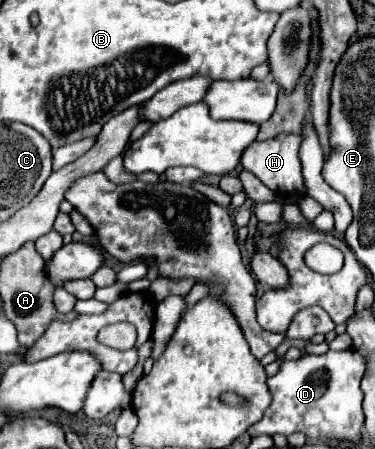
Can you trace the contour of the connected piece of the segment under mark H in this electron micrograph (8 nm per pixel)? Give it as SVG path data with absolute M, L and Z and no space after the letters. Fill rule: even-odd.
M278 134L276 138L264 140L264 142L254 142L250 144L250 148L246 148L246 154L242 154L242 166L252 172L256 178L260 178L264 182L264 186L268 186L270 190L278 190L282 194L290 194L292 192L304 192L304 184L302 184L302 172L300 172L300 158L298 158L298 148L300 148L300 136L292 136L292 134Z

